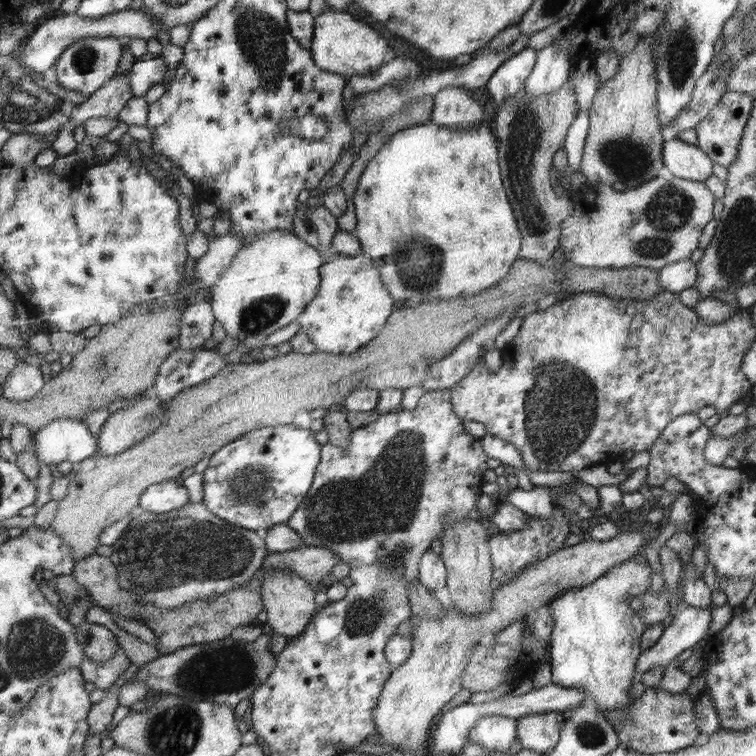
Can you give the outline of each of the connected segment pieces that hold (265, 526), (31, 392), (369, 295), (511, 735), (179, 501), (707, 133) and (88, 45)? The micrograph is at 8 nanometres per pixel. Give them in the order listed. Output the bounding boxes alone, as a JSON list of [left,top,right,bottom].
[[202,424,320,533],[2,362,44,401],[297,252,394,355],[469,717,517,752],[139,481,191,514],[694,91,754,168],[56,36,122,96]]

